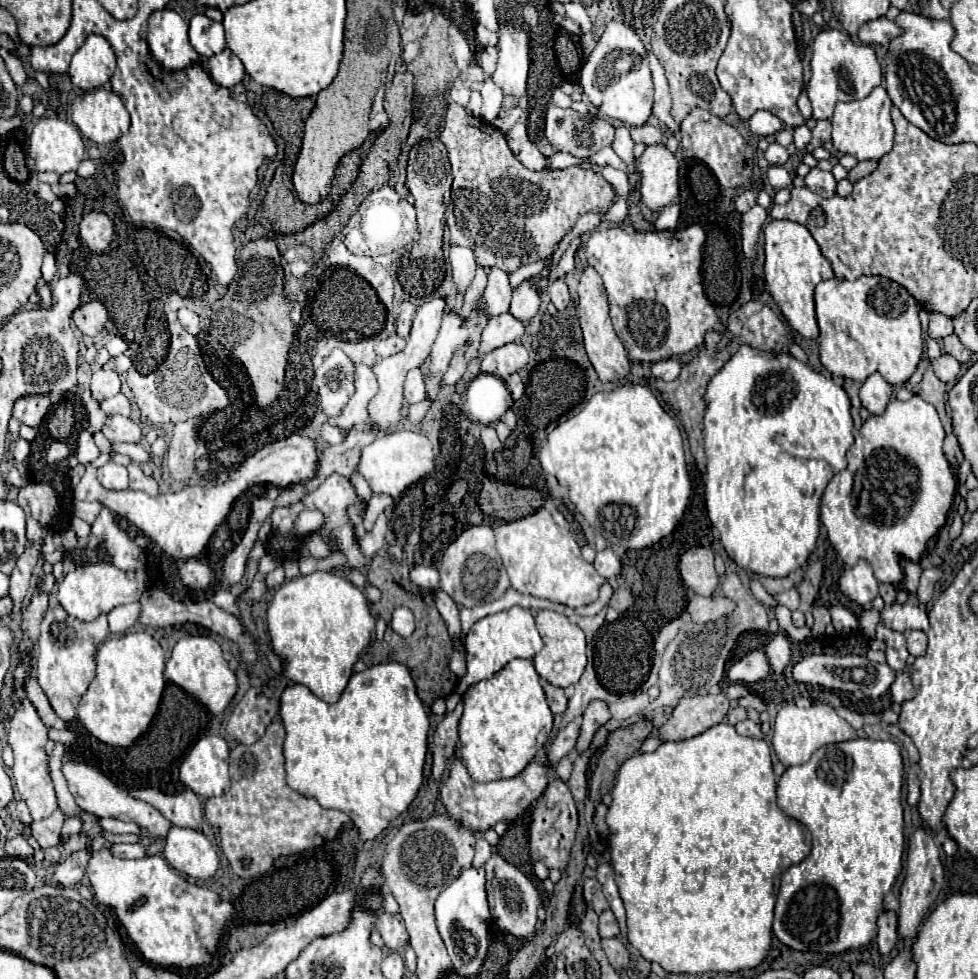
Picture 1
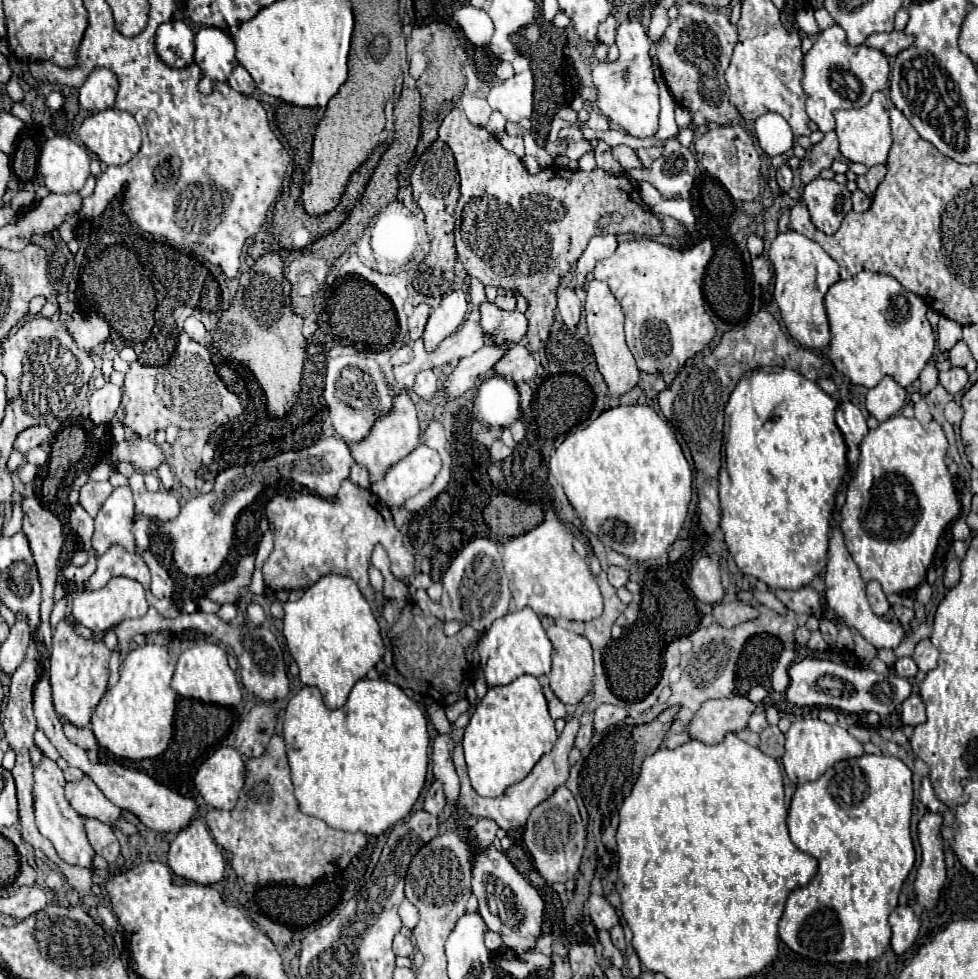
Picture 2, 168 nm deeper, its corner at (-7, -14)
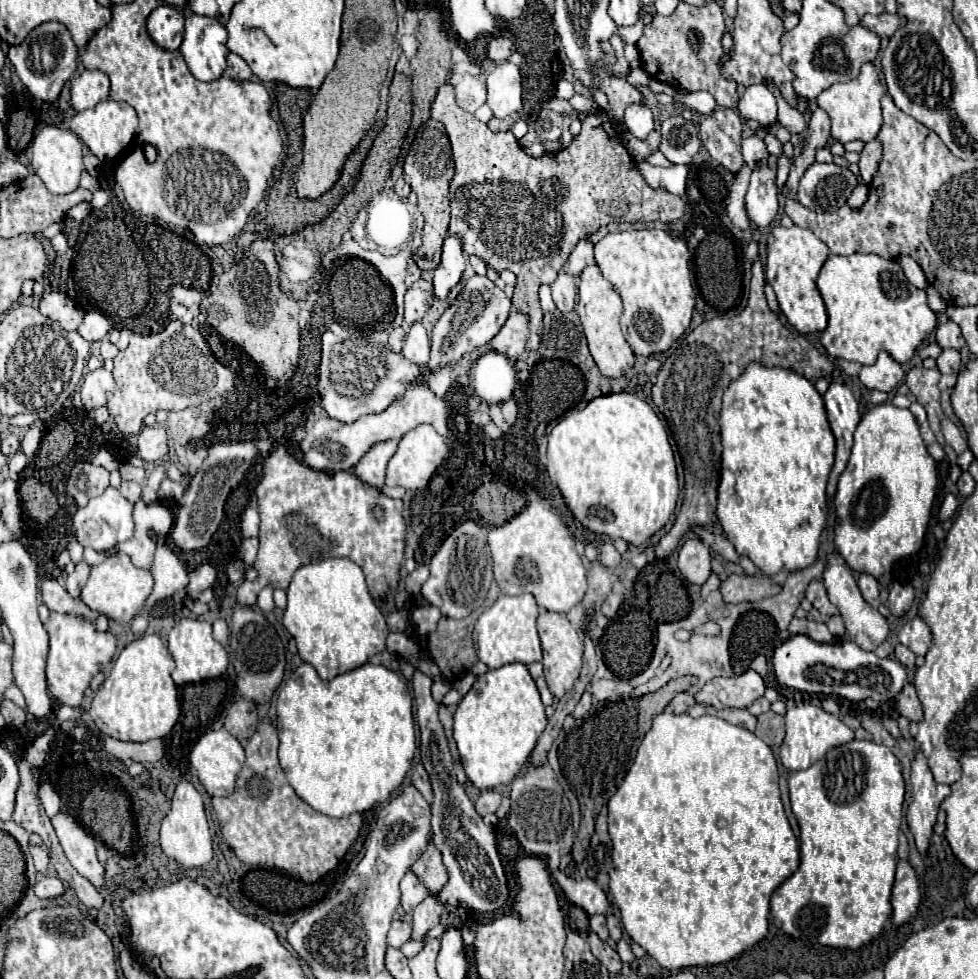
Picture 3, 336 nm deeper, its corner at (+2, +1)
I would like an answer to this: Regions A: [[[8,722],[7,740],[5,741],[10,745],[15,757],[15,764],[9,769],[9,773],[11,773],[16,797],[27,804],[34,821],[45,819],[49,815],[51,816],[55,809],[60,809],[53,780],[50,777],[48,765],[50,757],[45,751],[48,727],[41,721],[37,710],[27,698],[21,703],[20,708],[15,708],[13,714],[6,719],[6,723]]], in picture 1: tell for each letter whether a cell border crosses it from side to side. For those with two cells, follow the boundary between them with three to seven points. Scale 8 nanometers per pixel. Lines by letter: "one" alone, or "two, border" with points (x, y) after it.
A: one

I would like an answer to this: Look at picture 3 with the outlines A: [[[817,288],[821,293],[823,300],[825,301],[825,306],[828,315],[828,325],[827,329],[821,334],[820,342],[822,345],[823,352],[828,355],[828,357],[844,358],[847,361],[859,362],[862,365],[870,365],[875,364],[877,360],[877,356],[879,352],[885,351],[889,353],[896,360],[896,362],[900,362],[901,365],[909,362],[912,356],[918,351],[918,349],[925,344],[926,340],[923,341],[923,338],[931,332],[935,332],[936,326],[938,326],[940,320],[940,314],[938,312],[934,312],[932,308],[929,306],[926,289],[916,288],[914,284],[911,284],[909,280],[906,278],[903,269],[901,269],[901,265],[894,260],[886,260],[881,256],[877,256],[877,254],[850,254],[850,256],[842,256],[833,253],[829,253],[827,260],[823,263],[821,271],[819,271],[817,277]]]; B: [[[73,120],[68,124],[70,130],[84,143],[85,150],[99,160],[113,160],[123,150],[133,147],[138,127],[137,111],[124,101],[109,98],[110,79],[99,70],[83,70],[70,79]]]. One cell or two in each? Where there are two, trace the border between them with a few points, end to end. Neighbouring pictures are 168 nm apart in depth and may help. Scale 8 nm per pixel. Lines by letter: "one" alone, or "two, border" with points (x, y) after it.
A: one
B: two, border (109, 99), (103, 99), (92, 107), (73, 112)

